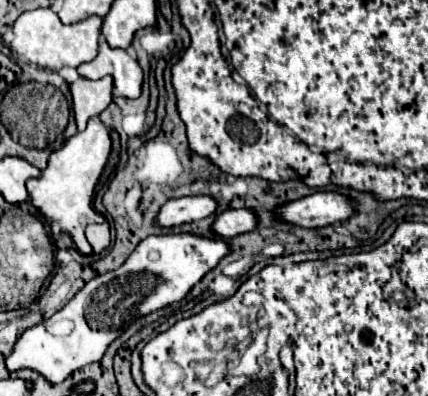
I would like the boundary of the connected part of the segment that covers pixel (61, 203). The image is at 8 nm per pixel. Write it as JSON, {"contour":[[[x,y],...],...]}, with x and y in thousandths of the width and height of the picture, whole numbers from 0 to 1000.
{"contour":[[[210,298],[206,303],[206,318],[196,333],[182,333],[173,343],[164,343],[136,379],[126,379],[117,394],[112,394],[112,419],[98,429],[93,449],[70,449],[65,455],[65,485],[75,495],[75,515],[93,530],[93,540],[112,556],[112,561],[136,561],[140,576],[150,586],[159,586],[178,616],[178,626],[192,636],[192,641],[215,641],[215,621],[210,611],[201,606],[201,571],[206,566],[238,566],[243,561],[243,545],[229,540],[220,525],[215,525],[215,495],[220,495],[220,475],[229,465],[229,449],[248,419],[248,404],[257,394],[257,379],[262,379],[262,348],[257,348],[257,333],[252,323],[234,308],[234,298]]]}

